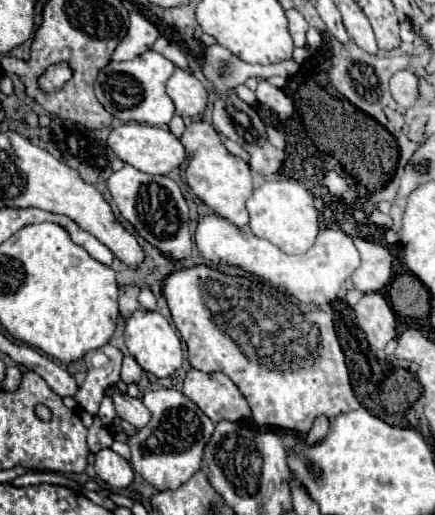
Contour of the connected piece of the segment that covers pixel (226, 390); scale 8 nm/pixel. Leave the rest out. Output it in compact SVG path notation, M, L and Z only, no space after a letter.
M190 368L184 378L184 396L194 400L212 422L250 418L250 406L226 374L206 374Z

